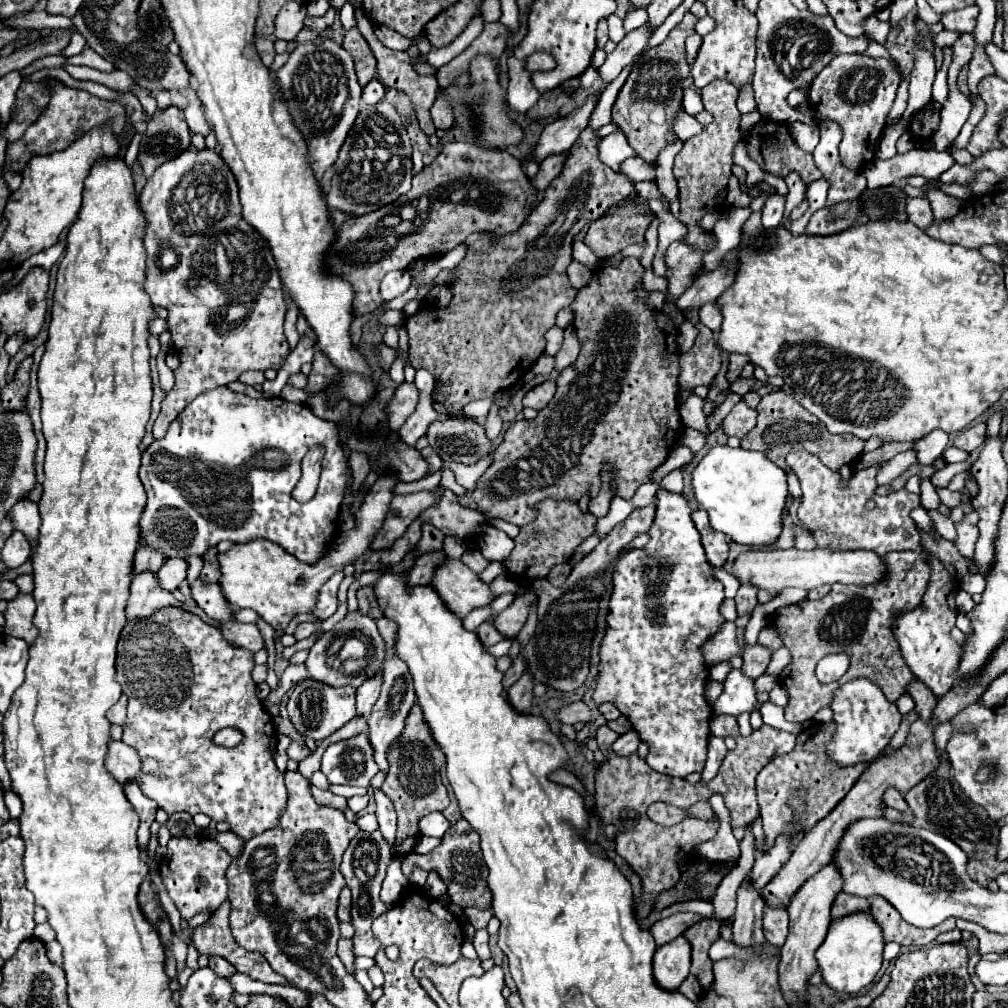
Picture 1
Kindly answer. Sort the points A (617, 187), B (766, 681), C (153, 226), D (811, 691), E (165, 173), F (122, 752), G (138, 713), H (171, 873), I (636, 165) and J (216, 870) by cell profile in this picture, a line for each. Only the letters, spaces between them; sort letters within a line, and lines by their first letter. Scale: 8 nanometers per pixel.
A
B
C E
D
F
G
H J
I

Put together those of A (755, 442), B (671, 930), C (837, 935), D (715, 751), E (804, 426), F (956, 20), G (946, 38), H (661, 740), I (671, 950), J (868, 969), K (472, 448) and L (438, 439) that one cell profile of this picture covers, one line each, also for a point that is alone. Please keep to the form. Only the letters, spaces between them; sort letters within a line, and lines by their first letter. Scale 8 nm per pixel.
A E
B
C J
D
F
G
H
I
K L

